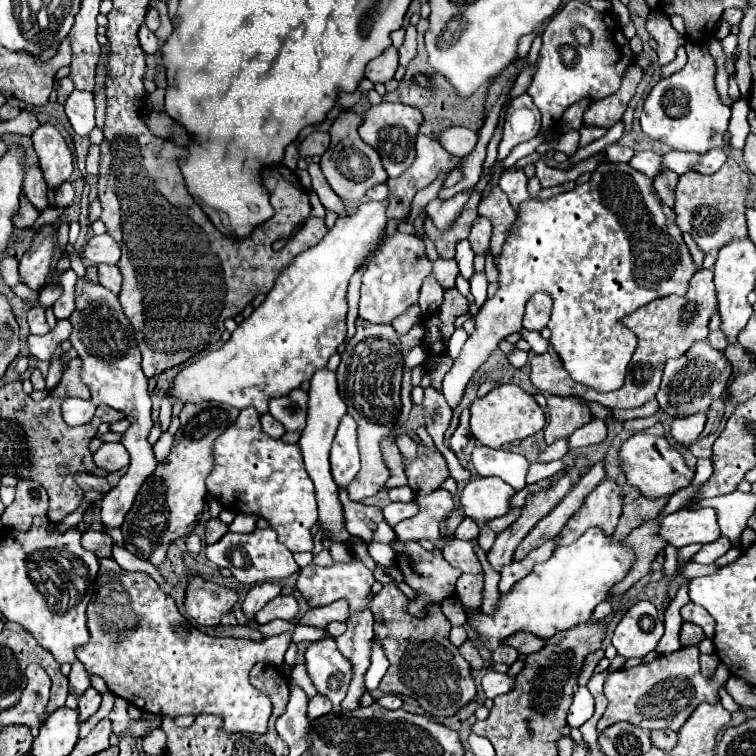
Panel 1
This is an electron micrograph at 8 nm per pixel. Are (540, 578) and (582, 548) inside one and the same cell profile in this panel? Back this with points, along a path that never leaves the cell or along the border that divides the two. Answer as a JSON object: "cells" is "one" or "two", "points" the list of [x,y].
{"cells":"one","points":[[563,571]]}

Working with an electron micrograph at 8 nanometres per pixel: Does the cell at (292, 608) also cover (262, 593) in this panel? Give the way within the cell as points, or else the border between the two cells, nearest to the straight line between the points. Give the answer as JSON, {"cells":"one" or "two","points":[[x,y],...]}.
{"cells":"two","points":[[255,620],[257,613],[260,610],[262,610],[262,608],[266,604],[268,604],[268,602],[271,602],[274,598],[277,598],[281,595]]}

